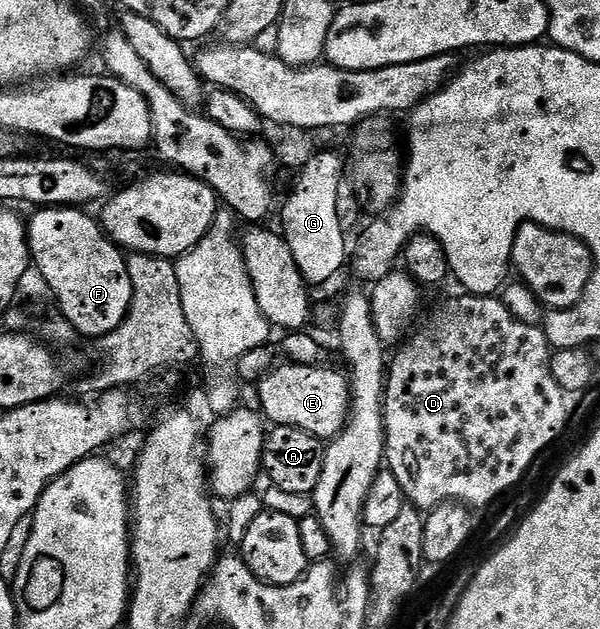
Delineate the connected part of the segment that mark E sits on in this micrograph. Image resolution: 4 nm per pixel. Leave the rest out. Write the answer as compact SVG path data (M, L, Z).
M278 363L259 381L260 411L264 419L270 425L298 428L319 441L332 442L344 430L345 421L349 418L351 384L346 373L344 376L333 368L325 368L326 366L284 363Z

